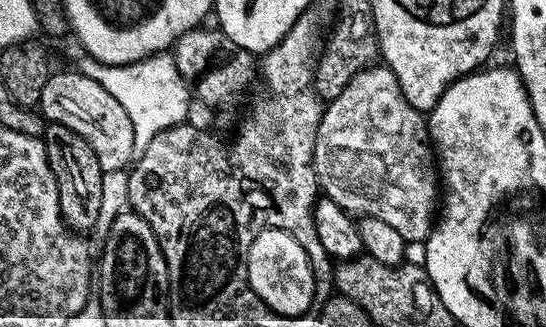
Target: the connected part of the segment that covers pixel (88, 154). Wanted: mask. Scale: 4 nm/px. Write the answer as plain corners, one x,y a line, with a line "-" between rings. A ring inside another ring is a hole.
51,123
45,124
42,140
46,147
48,162
54,173
54,179
60,188
60,215
73,230
84,231
100,217
100,204
104,201
104,180
106,174
100,168
98,155
70,127
62,127

